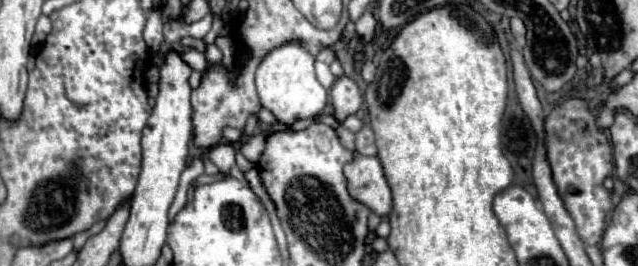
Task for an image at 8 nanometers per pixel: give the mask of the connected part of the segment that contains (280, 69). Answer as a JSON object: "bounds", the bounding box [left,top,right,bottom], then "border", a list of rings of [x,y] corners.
{"bounds":[256,43,328,125],"border":[[[286,43],[282,47],[276,47],[262,59],[256,71],[256,89],[260,105],[286,125],[320,115],[328,101],[328,91],[316,79],[314,55],[310,55],[310,51],[306,51],[306,47],[298,43]]]}

